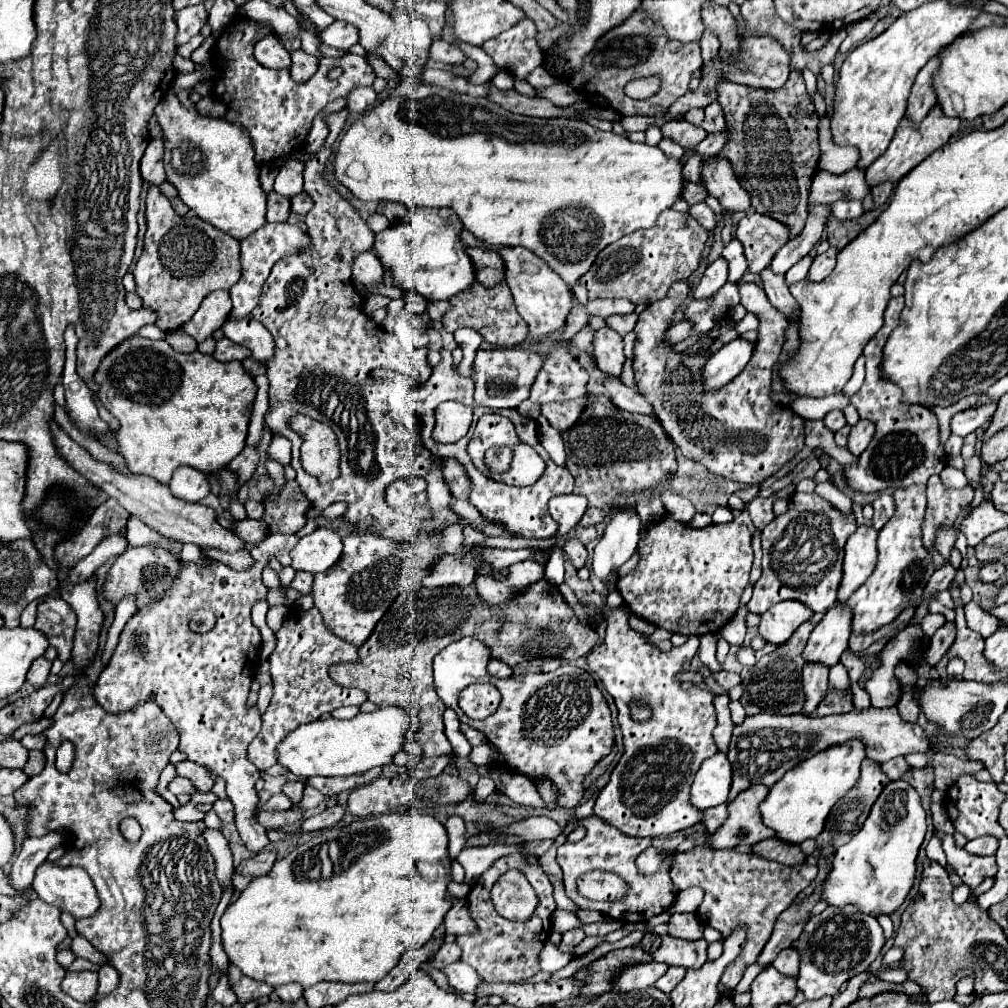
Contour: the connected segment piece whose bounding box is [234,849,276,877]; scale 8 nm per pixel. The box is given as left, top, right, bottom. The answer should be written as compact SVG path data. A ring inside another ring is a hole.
M266 849L264 853L254 855L254 857L246 859L246 861L242 861L242 863L234 869L234 873L248 875L248 877L262 877L262 875L266 875L266 873L272 869L274 861L276 861L276 853Z

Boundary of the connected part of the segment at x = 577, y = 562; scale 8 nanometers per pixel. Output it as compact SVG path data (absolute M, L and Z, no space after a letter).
M566 539L562 551L564 551L564 555L570 559L570 563L572 563L576 569L586 563L586 555L588 555L588 553L586 553L586 547L584 547L578 539Z

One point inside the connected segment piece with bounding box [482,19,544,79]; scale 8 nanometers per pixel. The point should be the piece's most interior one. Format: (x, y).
(516, 50)

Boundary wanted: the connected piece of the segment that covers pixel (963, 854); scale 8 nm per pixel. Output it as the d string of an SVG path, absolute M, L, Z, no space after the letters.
M936 831L936 835L942 839L944 853L948 857L948 863L954 867L956 875L974 891L984 877L996 875L996 859L994 857L978 857L970 855L966 849L958 849L953 836L942 835Z

